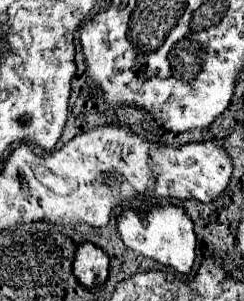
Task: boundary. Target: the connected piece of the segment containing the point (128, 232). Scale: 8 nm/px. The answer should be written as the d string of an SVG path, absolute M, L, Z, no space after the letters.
M151 206L145 214L135 212L135 210L123 210L117 216L117 230L121 240L125 242L125 246L129 246L131 250L153 258L181 274L189 274L193 260L195 260L195 232L193 232L193 224L191 218L187 218L187 212L181 206Z

